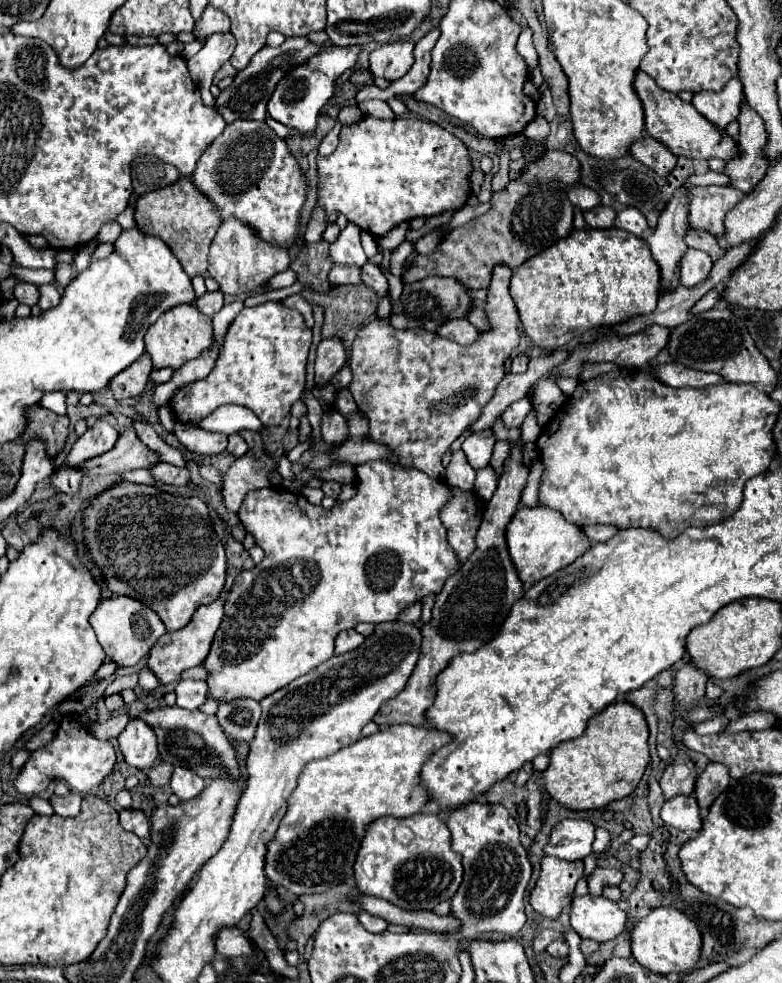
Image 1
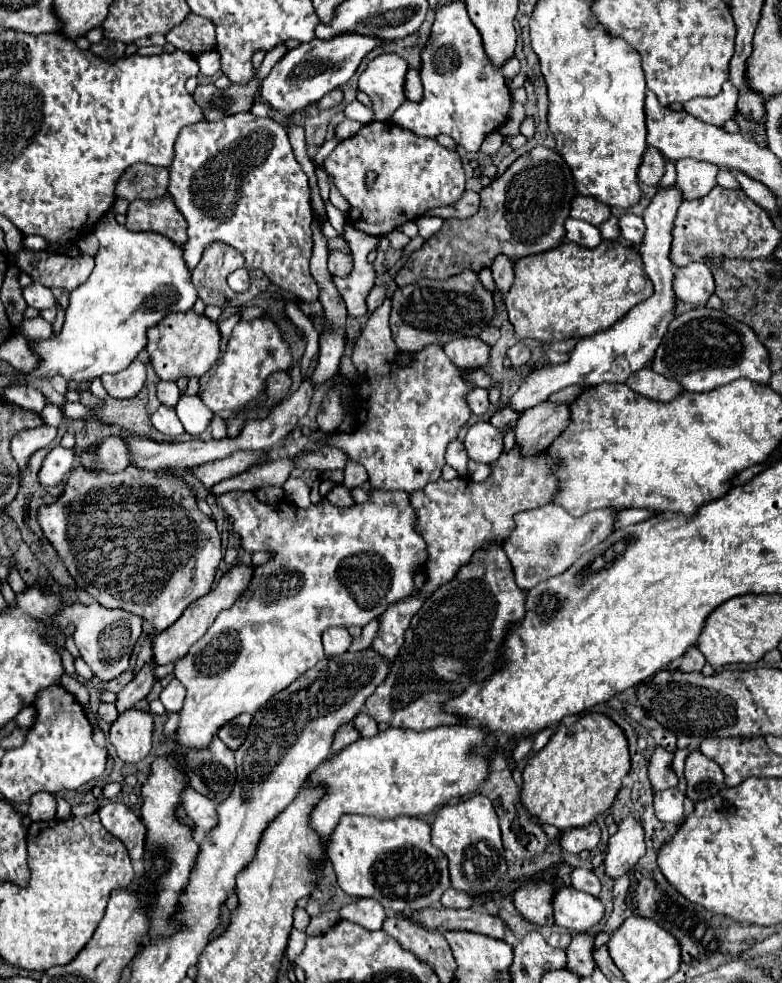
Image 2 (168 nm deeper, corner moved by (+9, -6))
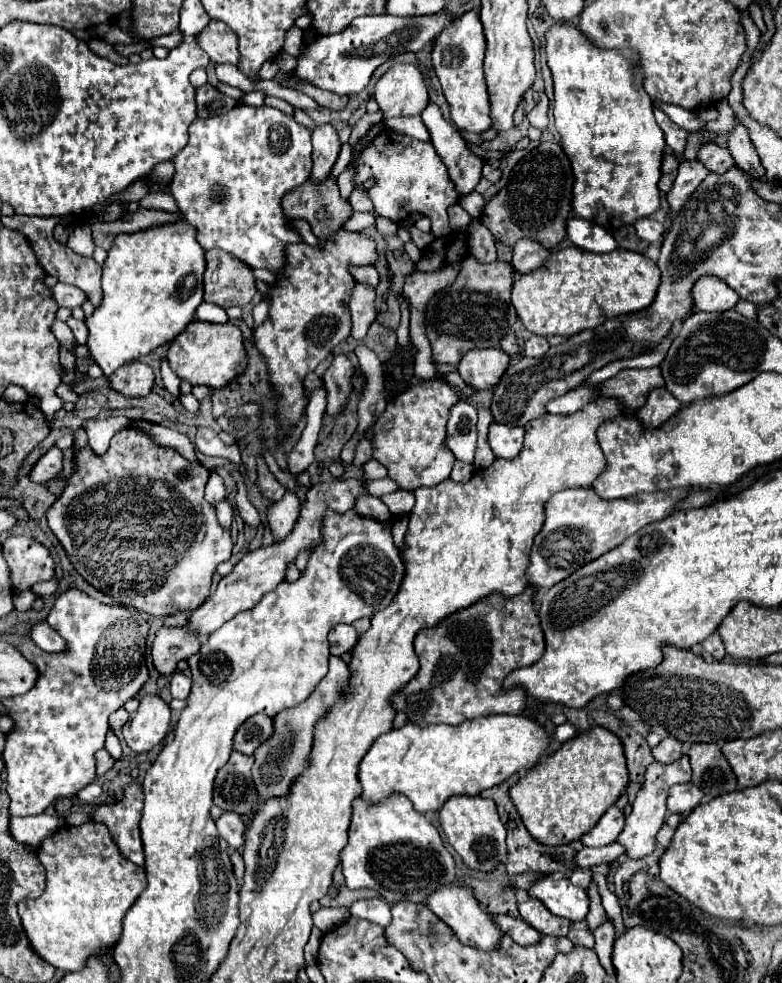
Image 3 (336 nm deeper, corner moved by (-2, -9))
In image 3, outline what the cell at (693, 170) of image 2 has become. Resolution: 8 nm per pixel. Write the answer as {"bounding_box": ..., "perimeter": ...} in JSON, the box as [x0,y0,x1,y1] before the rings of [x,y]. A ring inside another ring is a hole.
{"bounding_box":[697,143,735,173],"perimeter":[[[715,143],[703,145],[699,149],[697,157],[701,157],[701,161],[705,161],[705,167],[709,167],[715,173],[725,173],[725,169],[729,169],[731,165],[735,165],[735,161],[729,155],[727,147],[721,147],[721,145],[715,145]]]}

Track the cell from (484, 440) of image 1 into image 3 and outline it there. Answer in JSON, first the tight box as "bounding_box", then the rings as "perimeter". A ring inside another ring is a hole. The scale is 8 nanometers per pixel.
{"bounding_box":[489,423,523,459],"perimeter":[[[491,423],[489,427],[489,445],[495,453],[495,457],[501,459],[513,459],[519,455],[523,449],[523,427],[517,425],[501,425],[501,423]]]}

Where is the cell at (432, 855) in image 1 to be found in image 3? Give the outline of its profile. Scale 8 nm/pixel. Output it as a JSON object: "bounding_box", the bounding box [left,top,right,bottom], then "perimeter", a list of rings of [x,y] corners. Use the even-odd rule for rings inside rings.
{"bounding_box":[339,793,457,903],"perimeter":[[[391,793],[379,803],[367,803],[363,797],[353,801],[349,843],[341,849],[339,857],[349,889],[375,889],[387,903],[425,903],[433,889],[457,879],[455,861],[443,847],[437,829],[401,793]]]}

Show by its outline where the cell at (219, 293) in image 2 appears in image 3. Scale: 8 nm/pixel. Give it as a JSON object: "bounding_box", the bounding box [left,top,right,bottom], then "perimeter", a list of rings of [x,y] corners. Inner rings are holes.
{"bounding_box":[203,249,255,309],"perimeter":[[[209,249],[205,253],[205,295],[203,301],[229,309],[233,305],[245,307],[255,295],[255,277],[251,267],[237,261],[223,249]]]}

